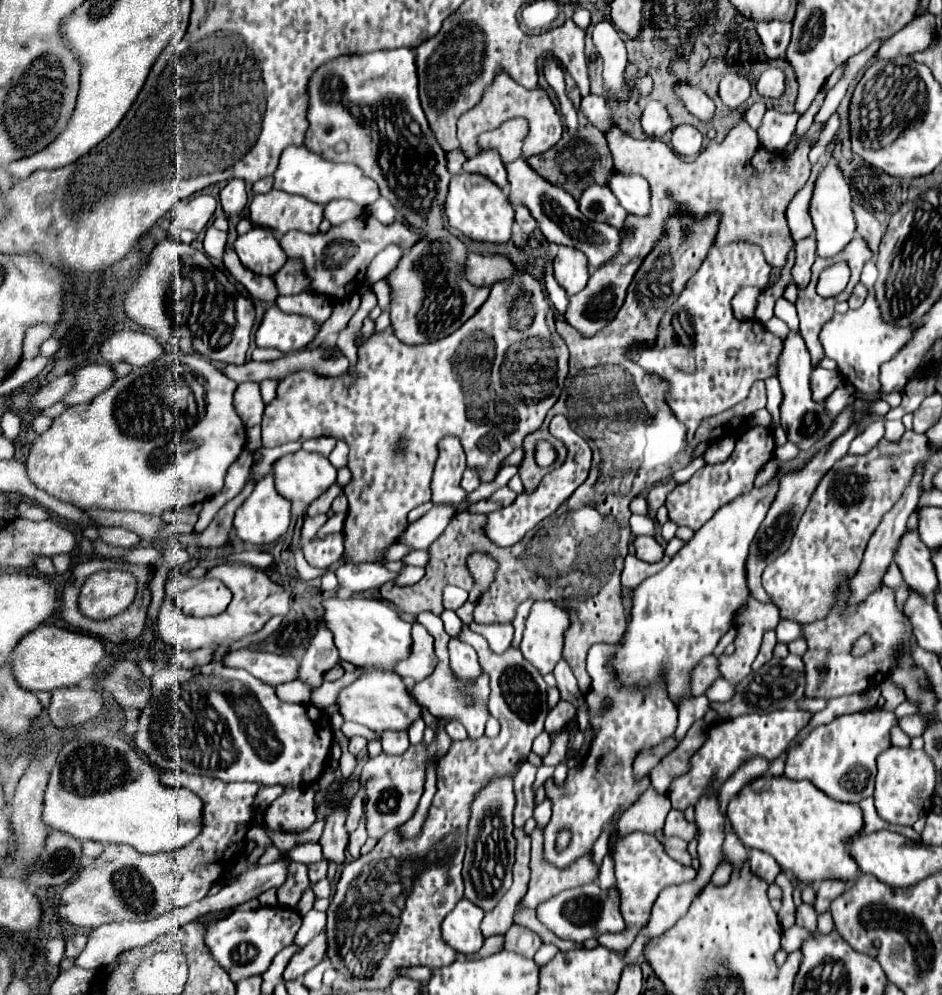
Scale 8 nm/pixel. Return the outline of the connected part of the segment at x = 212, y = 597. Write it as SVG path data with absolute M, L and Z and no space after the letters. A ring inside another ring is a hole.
M205 579L201 583L197 583L195 587L187 589L183 593L183 611L197 615L213 615L213 613L221 613L231 601L231 591L215 579Z

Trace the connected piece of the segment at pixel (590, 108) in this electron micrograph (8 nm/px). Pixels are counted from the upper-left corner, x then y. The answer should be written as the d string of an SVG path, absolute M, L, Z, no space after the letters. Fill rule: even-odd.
M587 95L581 99L581 111L587 115L587 119L599 129L607 131L611 129L611 109L605 97L597 95Z

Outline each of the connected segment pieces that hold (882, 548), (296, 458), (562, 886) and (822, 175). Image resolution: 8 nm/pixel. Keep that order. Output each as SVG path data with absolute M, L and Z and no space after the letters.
M923 463L915 465L915 473L913 473L911 481L907 483L907 487L905 487L905 491L903 491L901 499L899 499L899 501L895 503L895 507L893 507L893 509L891 509L891 511L889 511L889 513L881 519L879 527L875 529L873 537L869 539L869 545L867 545L867 551L865 551L863 563L861 563L859 571L855 573L855 577L849 581L849 587L851 587L851 599L849 599L851 607L849 607L849 609L851 609L851 611L853 611L853 605L855 605L855 603L859 603L859 601L863 601L863 597L867 597L869 593L873 593L873 589L877 589L879 581L883 579L885 569L887 569L887 565L889 565L889 563L891 563L891 559L893 559L895 545L897 545L899 537L905 533L905 529L907 529L907 519L909 519L909 515L915 511L915 507L917 507L917 503L919 503L919 497L921 497L921 479L923 479L923 471L925 471Z
M299 449L293 455L281 457L273 465L275 489L289 501L303 501L311 505L337 479L337 469L327 457Z
M535 829L531 833L533 845L531 845L531 883L529 891L519 903L519 909L527 909L527 905L541 905L543 901L549 901L557 893L573 887L581 887L587 883L597 881L599 867L593 861L593 853L585 853L583 857L575 859L567 869L557 869L543 857L543 829Z
M831 157L819 171L819 177L817 177L815 187L813 187L813 199L809 205L809 215L811 215L813 227L815 227L817 255L819 257L833 257L855 235L855 219L851 213L851 191L849 191L849 185L847 185L835 157Z

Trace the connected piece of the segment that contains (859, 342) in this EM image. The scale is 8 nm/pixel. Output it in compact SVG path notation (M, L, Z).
M869 261L863 267L861 273L861 283L869 289L869 297L863 303L861 309L851 309L845 315L835 315L821 331L821 345L825 349L825 355L833 361L837 361L839 365L839 373L843 375L845 381L851 381L859 393L865 393L867 397L877 395L879 391L879 367L881 363L889 361L891 357L895 357L895 353L911 339L911 333L915 331L915 325L909 325L907 329L891 329L891 325L887 325L881 317L879 317L879 305L875 301L875 297L871 297L871 289L877 277L877 269L875 263Z

